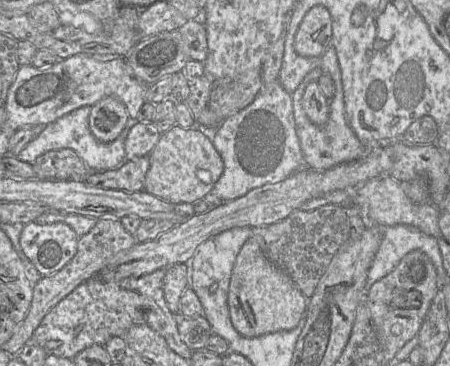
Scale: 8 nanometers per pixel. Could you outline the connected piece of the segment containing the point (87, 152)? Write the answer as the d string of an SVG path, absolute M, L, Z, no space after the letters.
M81 106L45 125L43 130L27 143L16 157L23 162L32 164L38 156L48 151L69 148L74 150L92 170L106 171L119 167L127 160L125 153L126 137L130 129L139 123L139 121L136 117L128 118L125 128L121 131L119 136L111 142L104 143L97 140L90 131L90 111L91 106Z

